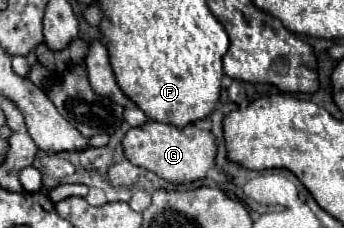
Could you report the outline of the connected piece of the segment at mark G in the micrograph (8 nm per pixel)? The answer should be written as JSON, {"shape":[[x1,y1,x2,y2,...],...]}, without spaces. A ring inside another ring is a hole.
{"shape":[[147,122,143,128,131,128,123,138,123,150,131,164,155,172,159,178,171,184,187,184,203,180,211,168,215,168,217,142,215,136,205,130,189,124,185,128,175,128,161,122]]}

